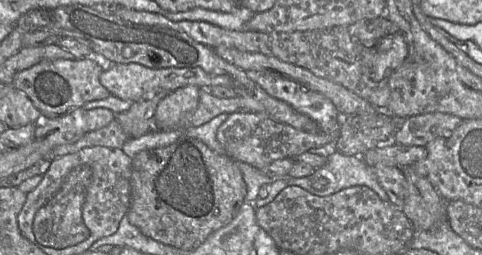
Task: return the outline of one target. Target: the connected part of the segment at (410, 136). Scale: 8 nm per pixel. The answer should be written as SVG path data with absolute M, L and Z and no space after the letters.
M427 113L411 116L401 125L391 142L403 146L423 146L439 137L450 137L462 119L447 113Z

